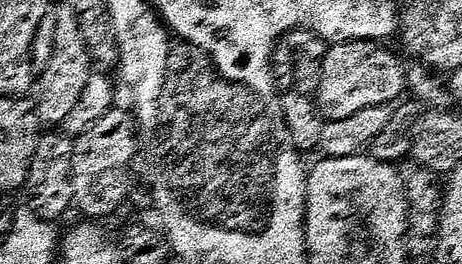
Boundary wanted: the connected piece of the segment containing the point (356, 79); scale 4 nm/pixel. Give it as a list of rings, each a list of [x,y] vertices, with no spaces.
[[[369,39],[335,43],[327,50],[320,62],[322,76],[316,96],[319,111],[327,120],[347,119],[352,113],[366,108],[386,107],[393,99],[398,99],[407,90],[404,67],[390,51],[381,47],[382,43]]]

